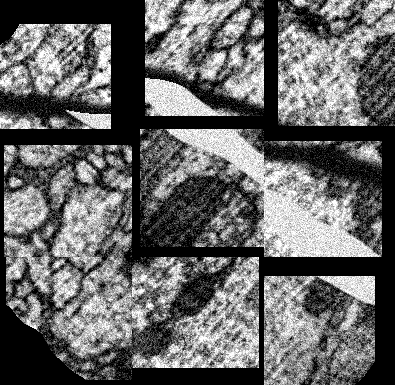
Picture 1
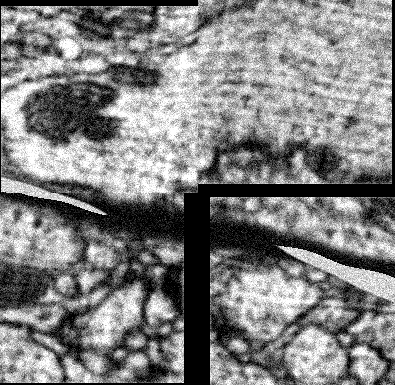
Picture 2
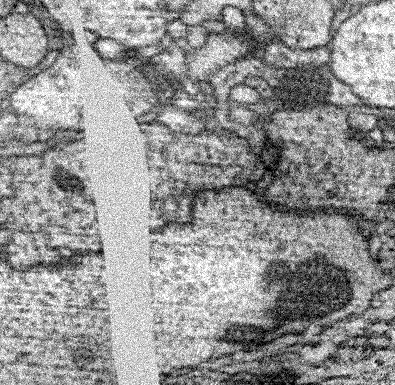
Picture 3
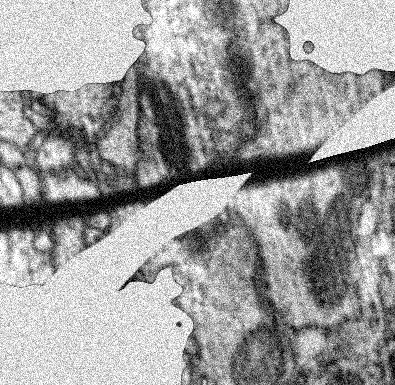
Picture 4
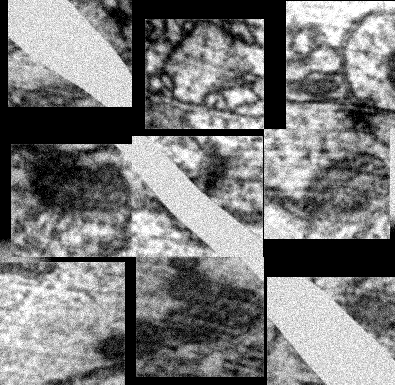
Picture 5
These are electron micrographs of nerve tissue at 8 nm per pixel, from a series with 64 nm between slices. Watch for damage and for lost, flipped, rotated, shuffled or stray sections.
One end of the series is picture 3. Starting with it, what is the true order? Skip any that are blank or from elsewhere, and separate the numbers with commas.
3, 2, 4, 5, 1

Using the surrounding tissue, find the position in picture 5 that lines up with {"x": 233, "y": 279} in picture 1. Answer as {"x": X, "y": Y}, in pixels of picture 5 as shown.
{"x": 25, "y": 282}

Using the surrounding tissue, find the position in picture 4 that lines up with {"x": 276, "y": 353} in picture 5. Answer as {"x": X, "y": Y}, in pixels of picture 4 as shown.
{"x": 349, "y": 323}

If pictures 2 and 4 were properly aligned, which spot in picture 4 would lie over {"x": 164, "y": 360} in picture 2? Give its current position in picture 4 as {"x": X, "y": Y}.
{"x": 7, "y": 150}

